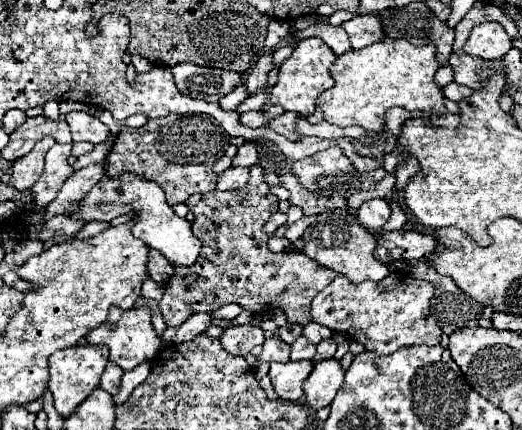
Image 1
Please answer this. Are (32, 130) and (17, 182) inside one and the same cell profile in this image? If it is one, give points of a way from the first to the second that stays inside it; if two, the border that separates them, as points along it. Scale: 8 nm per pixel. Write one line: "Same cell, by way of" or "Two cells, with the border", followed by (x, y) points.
Two cells, with the border (13, 163), (18, 158), (28, 154), (44, 136), (52, 136), (57, 143)

